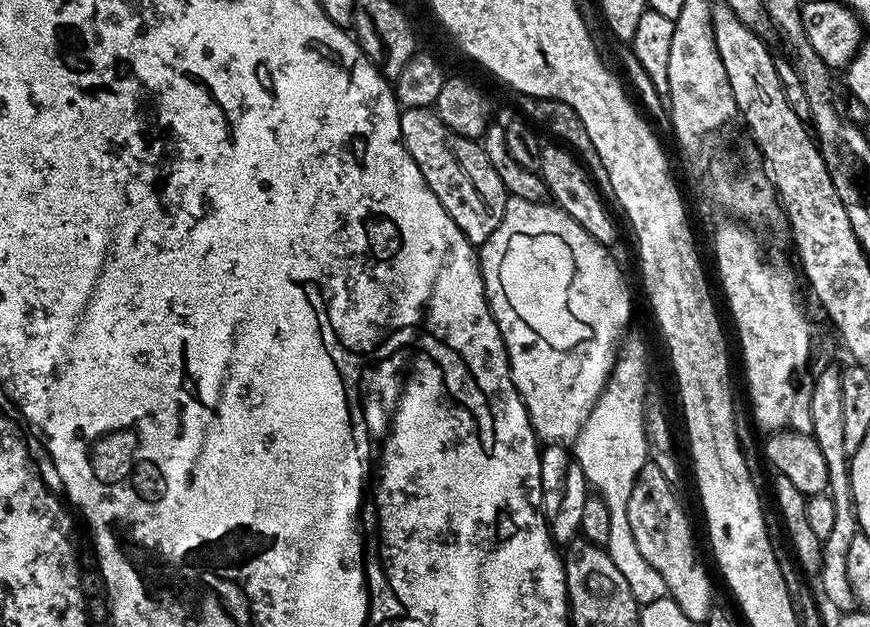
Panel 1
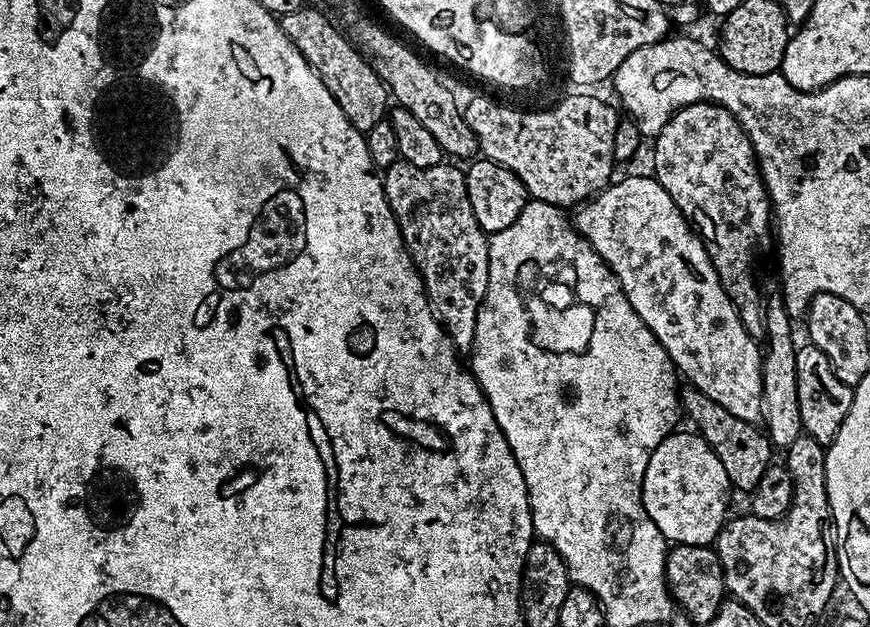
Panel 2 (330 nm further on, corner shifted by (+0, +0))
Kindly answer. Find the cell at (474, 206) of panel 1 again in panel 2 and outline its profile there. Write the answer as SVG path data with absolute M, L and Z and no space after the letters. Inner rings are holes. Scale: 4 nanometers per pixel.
M398 159L383 169L382 179L404 245L424 280L432 313L448 333L452 345L457 350L468 350L474 342L478 310L488 285L489 237L478 226L478 218L474 218L465 173L451 163L419 168Z

